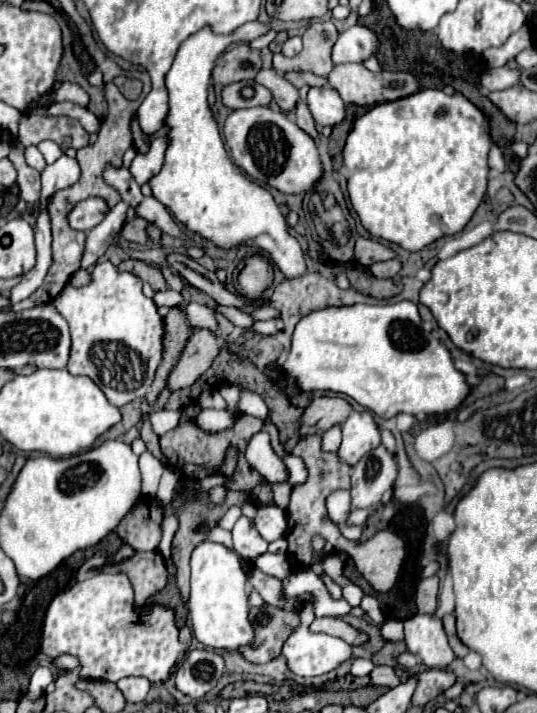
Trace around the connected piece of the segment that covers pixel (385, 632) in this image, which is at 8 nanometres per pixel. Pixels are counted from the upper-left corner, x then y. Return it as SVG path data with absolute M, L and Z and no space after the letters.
M387 620L387 622L383 622L381 636L385 640L403 640L403 622L399 622L399 620Z

